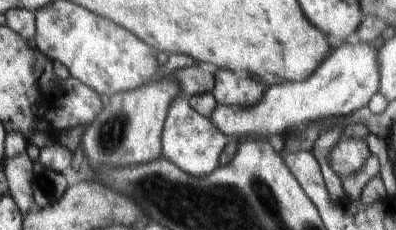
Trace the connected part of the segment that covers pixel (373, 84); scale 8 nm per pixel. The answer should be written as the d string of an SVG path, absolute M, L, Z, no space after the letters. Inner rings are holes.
M347 41L335 44L331 54L326 58L312 76L299 82L284 81L282 84L273 85L264 92L261 102L251 108L241 108L238 106L217 105L211 115L211 122L219 132L232 138L246 137L248 139L261 137L268 138L272 134L285 136L294 127L308 126L318 119L330 117L349 116L361 108L368 107L370 100L379 92L380 76L379 76L379 52L374 48L372 42L366 43L356 41L355 44Z

